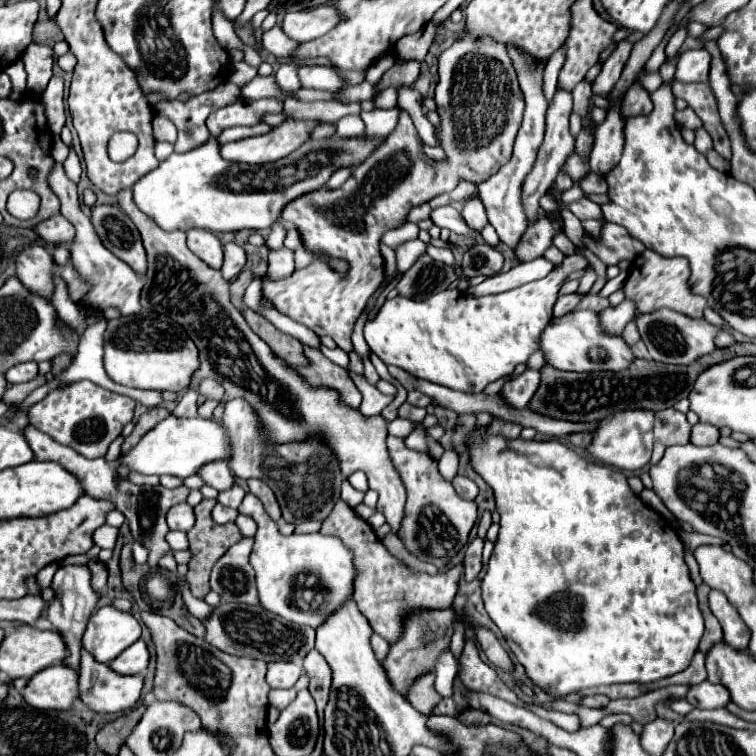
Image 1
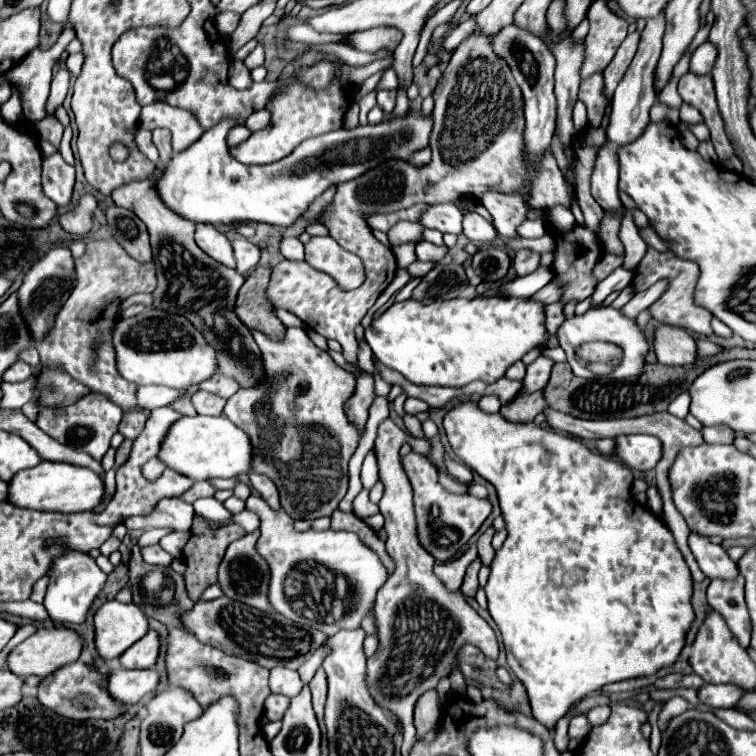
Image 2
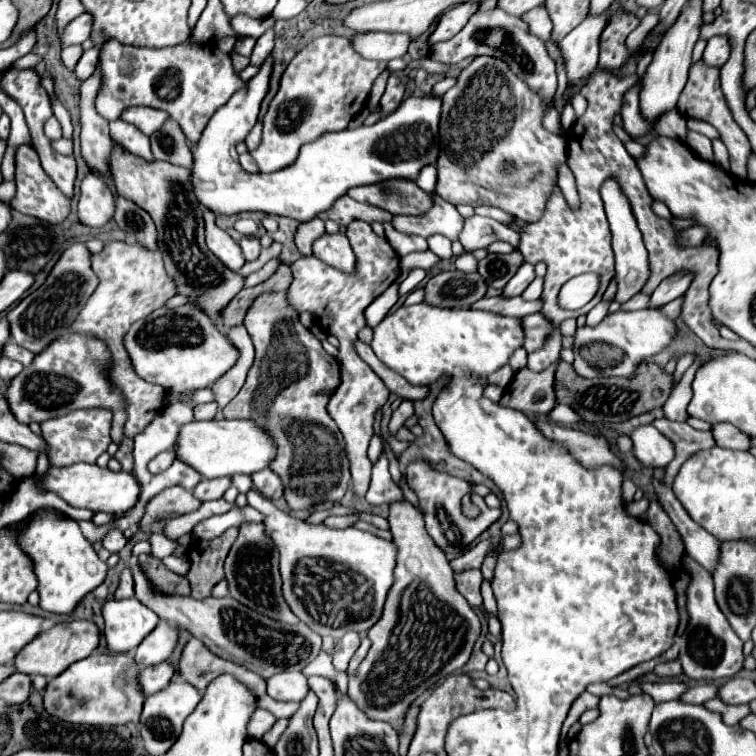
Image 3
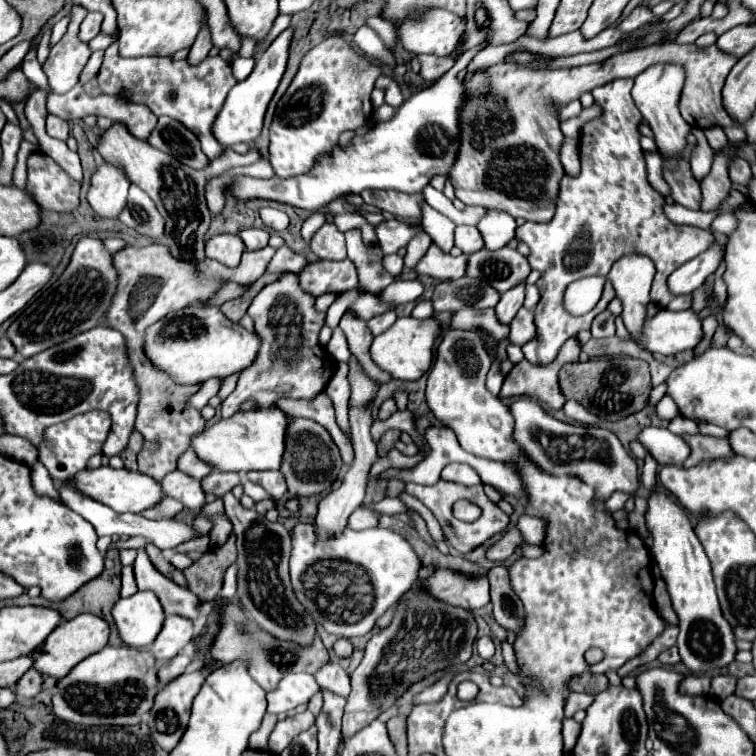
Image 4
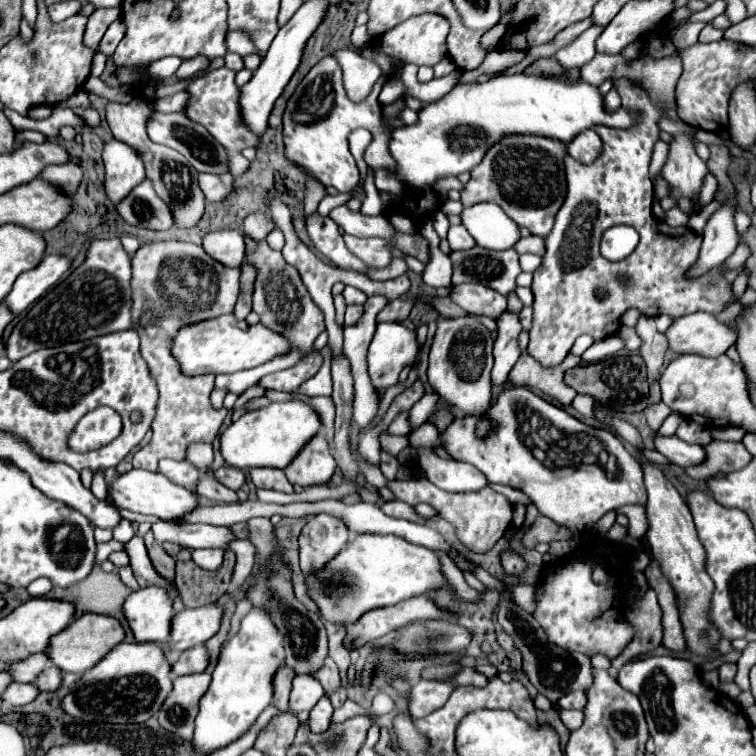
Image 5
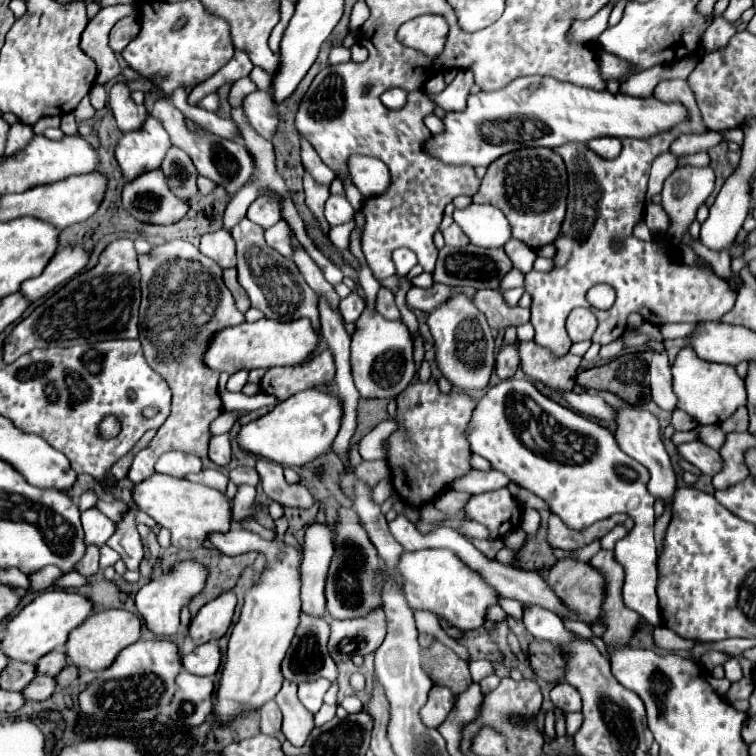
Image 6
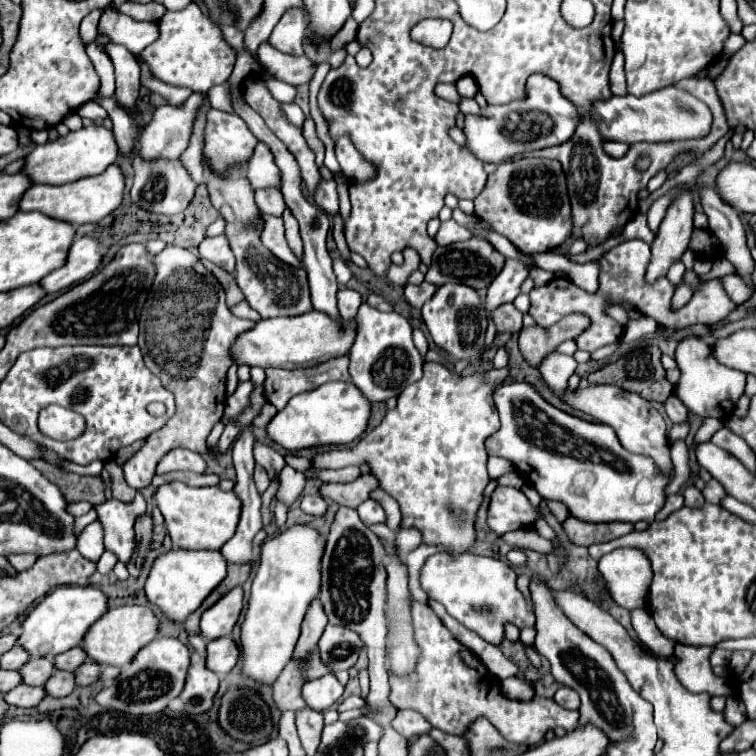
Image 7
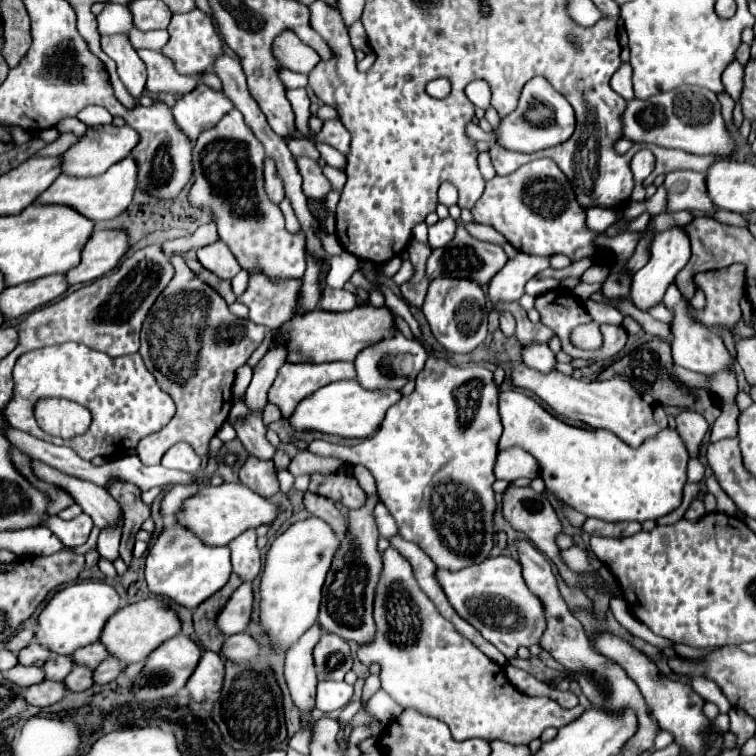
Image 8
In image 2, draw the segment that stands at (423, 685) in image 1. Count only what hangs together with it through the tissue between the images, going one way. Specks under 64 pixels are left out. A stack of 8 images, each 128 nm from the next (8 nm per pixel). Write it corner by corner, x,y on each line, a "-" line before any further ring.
436,690
424,692
414,708
414,726
418,730
418,738
422,738
428,730
436,728
442,720
442,704
438,700

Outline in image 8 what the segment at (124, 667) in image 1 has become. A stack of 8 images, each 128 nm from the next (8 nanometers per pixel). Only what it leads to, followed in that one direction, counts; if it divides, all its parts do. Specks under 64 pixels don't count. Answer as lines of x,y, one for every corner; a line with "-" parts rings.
244,582
236,592
230,596
226,606
216,616
216,626
222,634
238,634
244,632
252,614
252,584

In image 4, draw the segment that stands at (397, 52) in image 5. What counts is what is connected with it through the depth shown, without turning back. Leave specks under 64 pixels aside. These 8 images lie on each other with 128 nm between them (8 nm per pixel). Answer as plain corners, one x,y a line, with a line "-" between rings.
430,10
422,18
402,24
398,36
408,52
448,56
456,48
464,28
464,18
448,10

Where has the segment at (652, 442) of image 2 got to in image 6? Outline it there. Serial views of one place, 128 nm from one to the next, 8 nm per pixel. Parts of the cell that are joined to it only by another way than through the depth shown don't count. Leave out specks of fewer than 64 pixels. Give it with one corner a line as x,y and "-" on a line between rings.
702,442
680,444
680,446
676,446
676,452
680,454
680,458
684,458
692,466
696,466
706,476
714,476
722,466
720,454
716,450
704,446

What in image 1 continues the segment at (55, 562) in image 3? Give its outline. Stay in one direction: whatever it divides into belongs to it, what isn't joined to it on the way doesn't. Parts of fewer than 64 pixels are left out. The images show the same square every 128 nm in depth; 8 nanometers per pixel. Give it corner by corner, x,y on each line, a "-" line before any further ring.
66,566
66,570
56,570
54,580
52,580
52,588
54,588
56,596
50,602
46,616
66,644
68,654
62,662
68,668
80,672
80,636
86,628
86,622
88,622
92,610
96,608
96,602
98,602
98,596
90,586
90,570
86,566

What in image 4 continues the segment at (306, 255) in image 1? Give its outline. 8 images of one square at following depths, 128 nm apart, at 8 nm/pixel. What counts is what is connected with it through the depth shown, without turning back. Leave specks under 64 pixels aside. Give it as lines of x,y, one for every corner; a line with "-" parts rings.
324,224
310,242
312,252
322,260
344,260
346,258
346,238
334,224

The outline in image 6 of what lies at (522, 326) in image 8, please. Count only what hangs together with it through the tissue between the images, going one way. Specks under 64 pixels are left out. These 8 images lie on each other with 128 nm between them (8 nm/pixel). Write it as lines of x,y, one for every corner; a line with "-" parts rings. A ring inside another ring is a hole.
576,308
569,314
565,326
572,342
589,340
597,327
597,319
592,310
-
520,342
522,372
556,392
570,392
574,388
574,376
580,362
582,358
578,356
564,356
554,360
552,356
544,354
544,348
540,348
536,342

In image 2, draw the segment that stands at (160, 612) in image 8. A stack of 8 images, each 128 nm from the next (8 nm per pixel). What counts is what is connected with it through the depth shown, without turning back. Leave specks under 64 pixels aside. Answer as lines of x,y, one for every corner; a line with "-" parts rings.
62,626
60,628
38,628
30,638
26,638
22,644
18,644
8,654
8,668
20,678
26,678
30,674
44,678
52,674
54,670
78,660
80,652
82,652
82,638
74,630
62,628

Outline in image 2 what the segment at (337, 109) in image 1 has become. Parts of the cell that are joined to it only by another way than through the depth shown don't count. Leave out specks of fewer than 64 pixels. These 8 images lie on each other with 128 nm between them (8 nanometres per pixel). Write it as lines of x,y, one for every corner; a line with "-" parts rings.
372,91
369,94
367,94
366,96
364,96
363,98
360,99
359,101
359,108
360,108
360,112
359,112
359,124
360,125
367,125
368,124
368,119
367,119
367,115
369,113
369,111
377,105
376,102
376,92

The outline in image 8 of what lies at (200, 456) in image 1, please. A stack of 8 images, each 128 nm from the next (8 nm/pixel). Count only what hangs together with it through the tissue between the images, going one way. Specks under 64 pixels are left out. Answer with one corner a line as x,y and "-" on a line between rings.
336,380
302,398
294,412
286,418
296,434
322,432
342,438
368,438
382,424
384,412
400,400
398,392
368,392
356,380

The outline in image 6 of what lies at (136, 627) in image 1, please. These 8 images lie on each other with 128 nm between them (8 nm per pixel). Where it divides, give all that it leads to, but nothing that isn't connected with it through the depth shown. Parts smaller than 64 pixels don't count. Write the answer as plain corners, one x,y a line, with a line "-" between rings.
180,562
170,574
162,574
154,582
144,584
136,594
136,612
150,632
156,636
172,636
180,628
180,610
196,596
206,582
206,568
196,562

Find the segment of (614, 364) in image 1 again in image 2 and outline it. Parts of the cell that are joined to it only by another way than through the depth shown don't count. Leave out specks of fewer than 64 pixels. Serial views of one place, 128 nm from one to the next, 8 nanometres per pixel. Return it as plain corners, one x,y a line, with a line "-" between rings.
602,306
602,308
590,308
586,314
574,314
572,318
566,318
558,332
556,332
556,338
558,338
558,344
562,346
562,350
566,352
566,362
570,364
572,372
580,378
592,378
592,372
588,372
588,368
580,366
576,362
576,350
584,344
584,342
592,342
592,340
602,340
602,342
610,342
610,344
616,344
618,348
622,348
622,360
618,366
612,368
612,376
614,378
630,378
630,376
638,376
644,368
644,358
650,350
650,344
646,342
644,334
638,330
636,322
622,316
618,310
610,308
610,306

